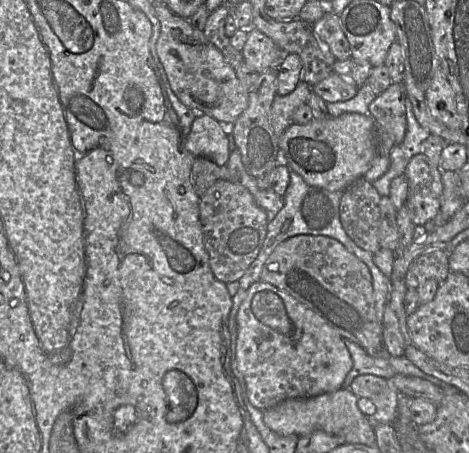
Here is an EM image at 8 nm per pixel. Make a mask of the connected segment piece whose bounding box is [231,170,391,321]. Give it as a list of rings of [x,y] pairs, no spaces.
[[[290,170],[289,176],[290,182],[283,196],[284,206],[275,218],[268,223],[267,234],[258,256],[239,279],[239,289],[235,296],[232,297],[231,309],[236,309],[236,312],[238,312],[246,297],[247,290],[252,284],[260,281],[264,263],[281,242],[296,235],[323,235],[338,240],[349,252],[353,253],[367,265],[372,276],[376,315],[379,321],[383,321],[385,307],[389,302],[391,282],[375,265],[373,254],[357,246],[344,230],[340,221],[340,203],[343,192],[332,192],[323,188],[310,186],[293,170]]]

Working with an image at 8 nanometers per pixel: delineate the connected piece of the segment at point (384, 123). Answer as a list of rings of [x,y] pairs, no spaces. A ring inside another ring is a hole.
[[[392,83],[369,105],[368,115],[378,127],[392,135],[395,145],[404,140],[407,130],[406,98],[408,97],[403,83]]]

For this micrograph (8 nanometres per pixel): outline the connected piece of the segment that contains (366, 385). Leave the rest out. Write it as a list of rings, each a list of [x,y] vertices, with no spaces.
[[[375,375],[357,376],[350,385],[358,399],[366,398],[375,406],[375,412],[367,415],[370,425],[394,425],[398,416],[399,394],[386,379]]]

